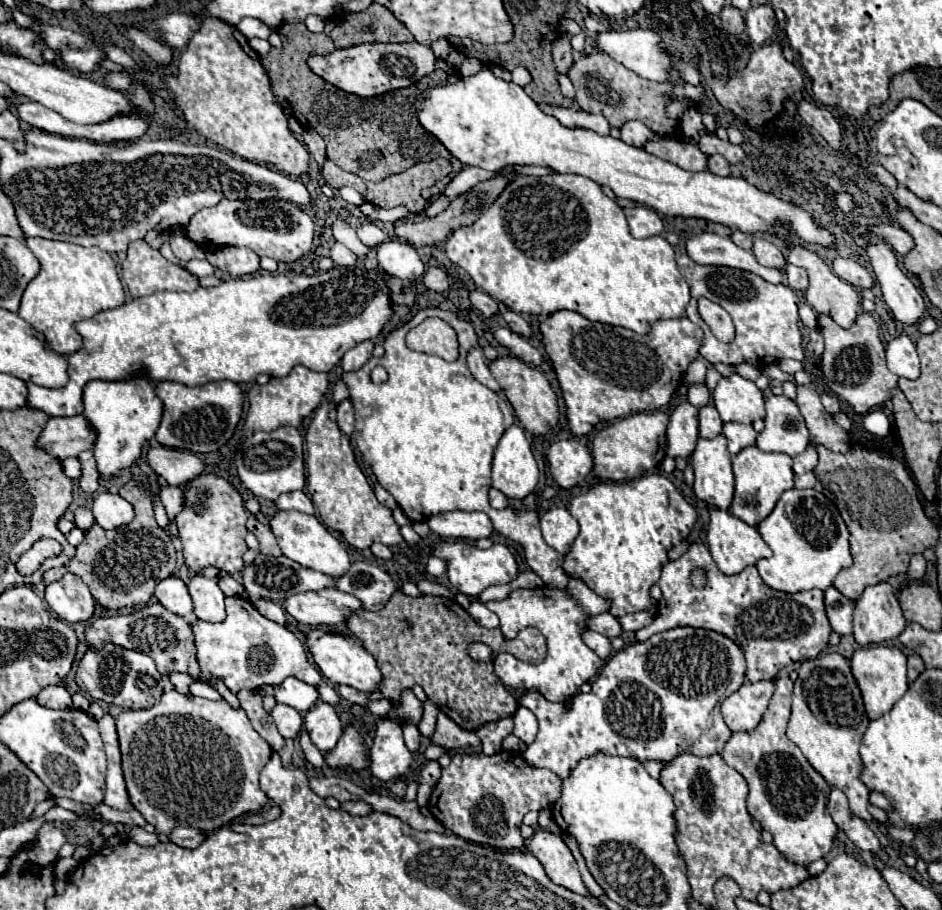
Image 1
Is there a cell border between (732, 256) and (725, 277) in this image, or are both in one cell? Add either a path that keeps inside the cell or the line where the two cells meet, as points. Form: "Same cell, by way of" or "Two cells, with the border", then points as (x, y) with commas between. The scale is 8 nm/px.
Two cells, with the border (683, 252), (686, 252), (689, 258), (697, 264), (726, 266), (746, 270), (747, 272), (757, 274), (757, 276), (773, 284), (785, 282)

